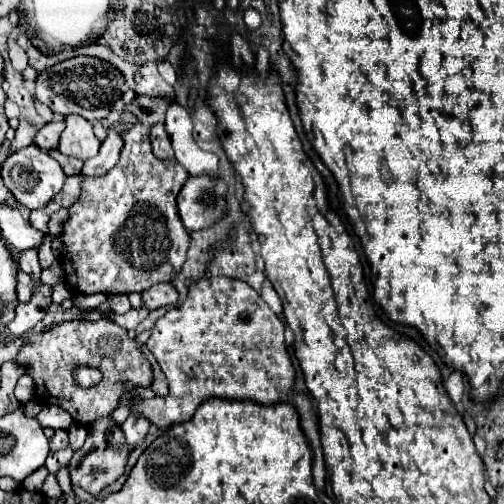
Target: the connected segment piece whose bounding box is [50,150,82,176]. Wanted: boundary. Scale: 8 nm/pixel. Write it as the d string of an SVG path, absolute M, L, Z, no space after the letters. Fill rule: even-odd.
M52 150L52 152L50 152L50 156L52 156L54 160L58 160L58 162L60 162L62 170L64 170L68 176L76 174L76 170L80 170L80 166L82 166L82 160L76 160L76 158L68 158L68 156L64 156L60 150Z

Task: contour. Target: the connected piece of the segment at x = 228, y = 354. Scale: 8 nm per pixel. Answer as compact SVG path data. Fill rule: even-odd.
M218 276L192 284L186 300L156 320L146 346L166 374L170 394L132 404L130 414L144 416L158 428L188 422L208 398L248 398L272 406L294 390L296 370L284 340L284 324L242 280Z

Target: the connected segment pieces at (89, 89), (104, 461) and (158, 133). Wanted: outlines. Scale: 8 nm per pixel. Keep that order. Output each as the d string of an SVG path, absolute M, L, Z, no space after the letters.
M74 56L70 60L54 64L50 72L48 70L40 72L36 78L34 96L42 104L50 106L54 114L60 114L60 116L78 114L94 124L108 116L108 112L112 110L112 104L122 94L122 86L124 86L124 76L112 64L92 56Z
M106 416L98 418L96 422L90 424L90 428L92 428L92 434L86 438L84 446L74 452L70 460L70 480L72 484L82 486L88 494L98 496L106 486L110 486L122 476L130 450L128 450L128 444L124 442L120 426L114 424L110 418Z
M164 124L152 126L150 142L152 142L152 152L154 152L156 158L160 158L160 160L172 160L174 158L172 144L170 144L170 138L168 138L168 134L164 130Z

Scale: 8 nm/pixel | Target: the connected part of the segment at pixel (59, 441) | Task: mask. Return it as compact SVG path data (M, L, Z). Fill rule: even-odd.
M56 430L56 434L50 438L50 450L62 450L68 446L68 432Z

